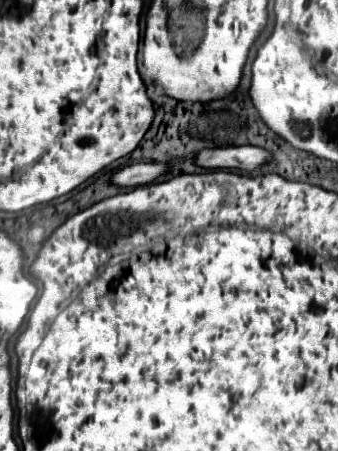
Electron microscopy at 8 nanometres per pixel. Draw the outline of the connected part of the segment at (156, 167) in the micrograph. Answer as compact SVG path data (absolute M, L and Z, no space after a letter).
M150 162L150 164L130 164L124 166L122 170L118 170L116 174L112 174L110 184L118 186L118 188L134 188L134 186L144 186L154 182L158 176L168 172L168 164L158 164L158 162Z

